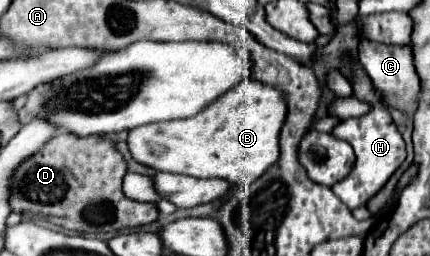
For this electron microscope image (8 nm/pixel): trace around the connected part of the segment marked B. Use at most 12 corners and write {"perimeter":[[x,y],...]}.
{"perimeter":[[241,82],[129,132],[161,172],[247,186],[279,160],[285,92]]}

